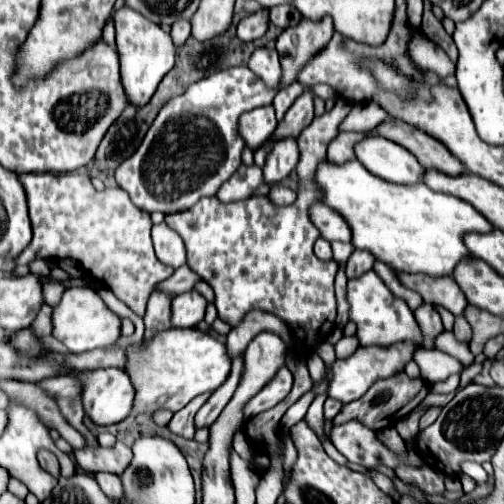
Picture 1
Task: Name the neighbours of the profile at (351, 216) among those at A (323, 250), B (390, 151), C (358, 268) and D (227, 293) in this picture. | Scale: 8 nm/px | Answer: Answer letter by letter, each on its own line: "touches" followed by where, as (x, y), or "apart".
A: apart
B: touches (382, 178)
C: touches (368, 251)
D: touches (316, 182)

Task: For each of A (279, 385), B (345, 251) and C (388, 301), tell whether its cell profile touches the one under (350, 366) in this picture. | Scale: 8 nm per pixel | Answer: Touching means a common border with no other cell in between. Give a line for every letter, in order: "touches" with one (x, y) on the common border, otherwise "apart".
A: apart
B: apart
C: touches (391, 345)

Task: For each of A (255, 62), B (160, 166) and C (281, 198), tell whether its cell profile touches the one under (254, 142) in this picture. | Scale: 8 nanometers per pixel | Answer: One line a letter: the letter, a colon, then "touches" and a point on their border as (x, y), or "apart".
A: apart
B: touches (241, 115)
C: apart

